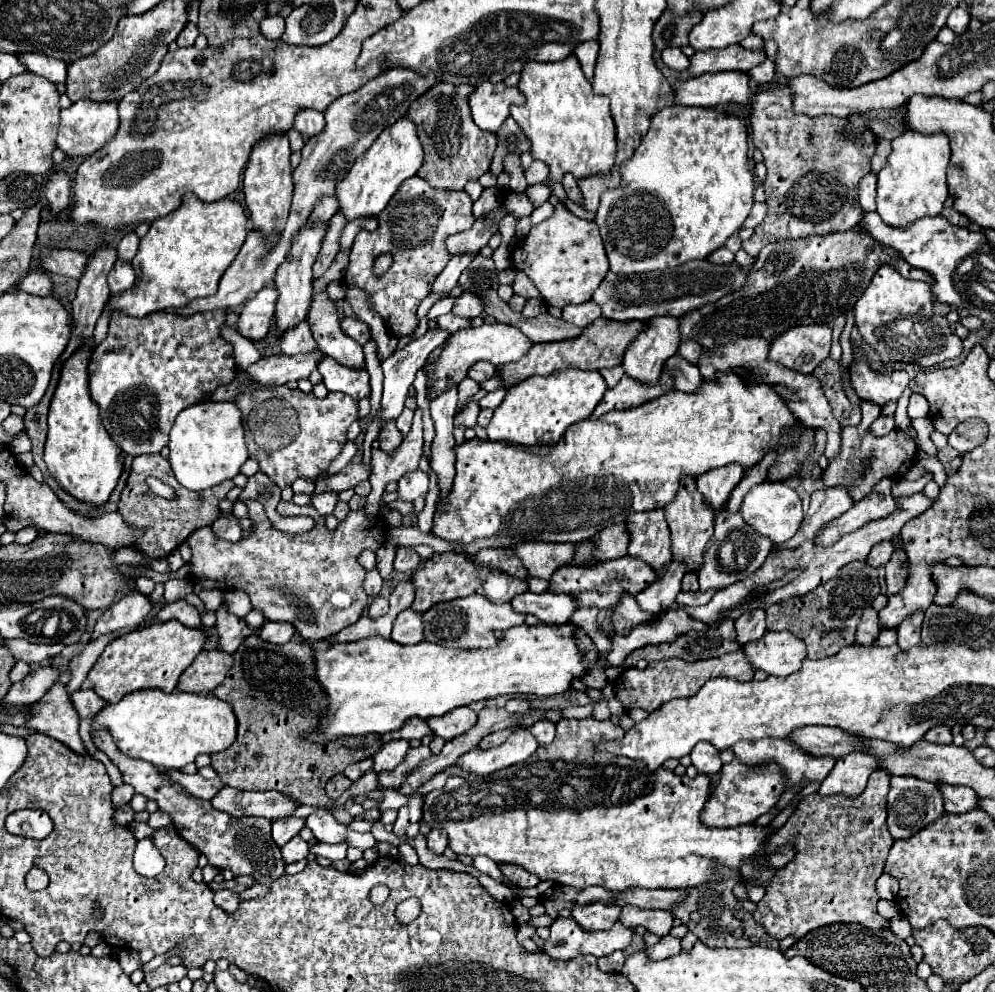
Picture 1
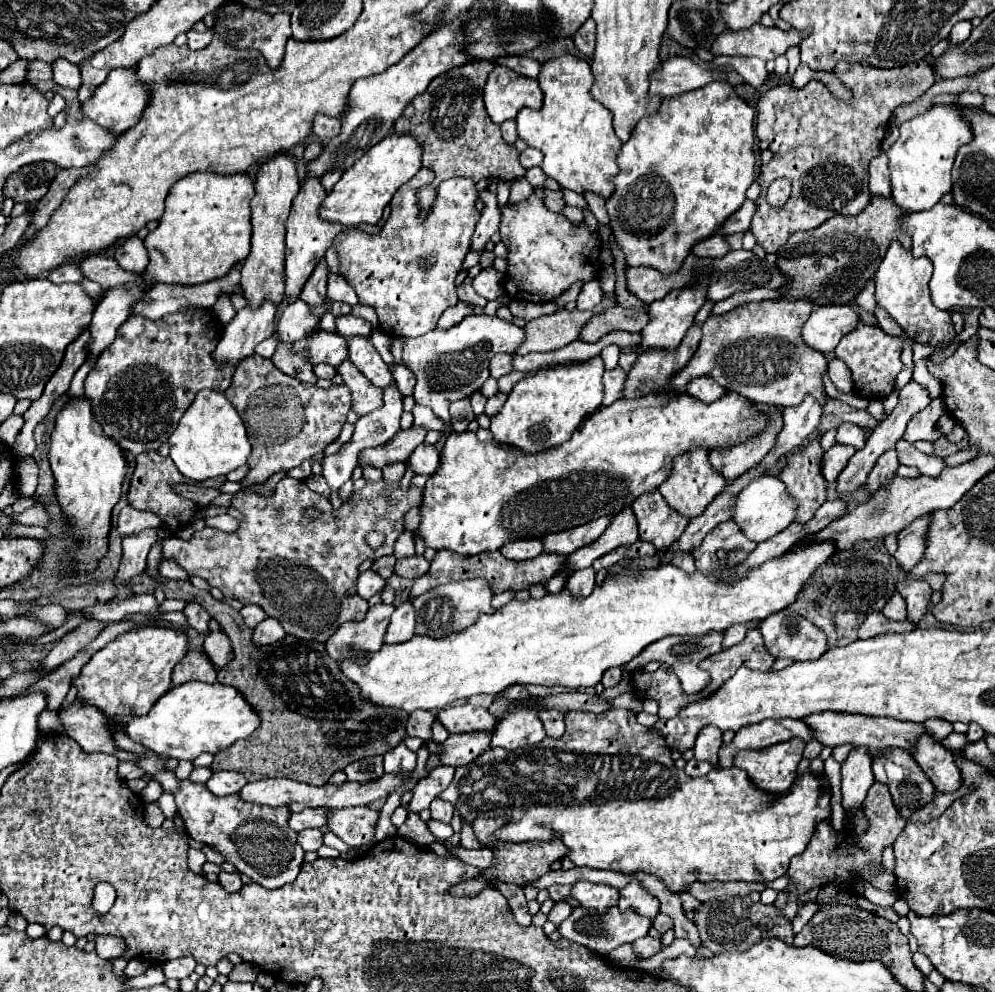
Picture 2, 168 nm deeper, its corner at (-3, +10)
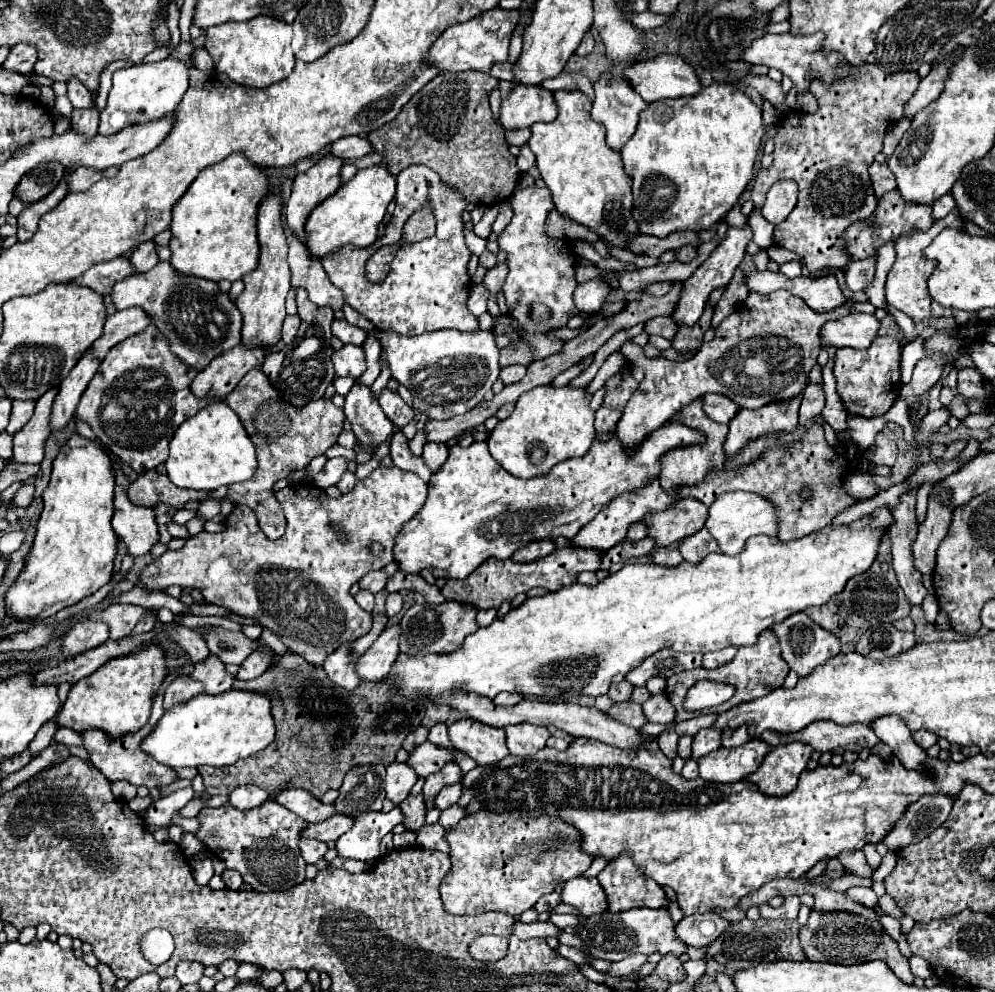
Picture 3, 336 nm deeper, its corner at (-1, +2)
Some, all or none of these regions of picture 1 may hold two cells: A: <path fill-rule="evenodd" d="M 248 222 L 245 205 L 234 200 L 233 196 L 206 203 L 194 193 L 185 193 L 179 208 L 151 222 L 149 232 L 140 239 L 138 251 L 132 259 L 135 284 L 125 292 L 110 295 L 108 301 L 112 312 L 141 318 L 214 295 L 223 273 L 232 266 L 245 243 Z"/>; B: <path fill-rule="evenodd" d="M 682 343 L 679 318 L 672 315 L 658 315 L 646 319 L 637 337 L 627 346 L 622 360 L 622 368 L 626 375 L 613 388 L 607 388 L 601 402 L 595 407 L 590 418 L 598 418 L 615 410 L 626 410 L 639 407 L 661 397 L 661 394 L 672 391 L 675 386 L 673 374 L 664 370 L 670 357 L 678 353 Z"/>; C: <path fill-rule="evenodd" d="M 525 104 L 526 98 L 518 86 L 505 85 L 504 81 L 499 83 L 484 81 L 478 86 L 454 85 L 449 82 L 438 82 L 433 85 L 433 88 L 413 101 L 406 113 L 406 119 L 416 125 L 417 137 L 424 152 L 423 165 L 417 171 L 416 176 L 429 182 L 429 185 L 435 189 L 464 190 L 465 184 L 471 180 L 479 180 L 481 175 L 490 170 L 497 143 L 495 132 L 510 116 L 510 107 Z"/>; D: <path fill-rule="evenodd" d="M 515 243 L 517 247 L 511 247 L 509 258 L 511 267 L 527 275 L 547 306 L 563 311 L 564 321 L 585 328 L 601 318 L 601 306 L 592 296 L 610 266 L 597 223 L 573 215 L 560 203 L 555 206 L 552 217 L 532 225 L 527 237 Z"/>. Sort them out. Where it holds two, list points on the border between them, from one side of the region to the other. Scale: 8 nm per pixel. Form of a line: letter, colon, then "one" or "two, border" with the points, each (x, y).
A: one
B: two, border (664, 370), (655, 384), (647, 384), (636, 380), (626, 373)
C: two, border (476, 86), (467, 99), (472, 120), (484, 130), (494, 132)
D: two, border (591, 300), (569, 303), (561, 309)

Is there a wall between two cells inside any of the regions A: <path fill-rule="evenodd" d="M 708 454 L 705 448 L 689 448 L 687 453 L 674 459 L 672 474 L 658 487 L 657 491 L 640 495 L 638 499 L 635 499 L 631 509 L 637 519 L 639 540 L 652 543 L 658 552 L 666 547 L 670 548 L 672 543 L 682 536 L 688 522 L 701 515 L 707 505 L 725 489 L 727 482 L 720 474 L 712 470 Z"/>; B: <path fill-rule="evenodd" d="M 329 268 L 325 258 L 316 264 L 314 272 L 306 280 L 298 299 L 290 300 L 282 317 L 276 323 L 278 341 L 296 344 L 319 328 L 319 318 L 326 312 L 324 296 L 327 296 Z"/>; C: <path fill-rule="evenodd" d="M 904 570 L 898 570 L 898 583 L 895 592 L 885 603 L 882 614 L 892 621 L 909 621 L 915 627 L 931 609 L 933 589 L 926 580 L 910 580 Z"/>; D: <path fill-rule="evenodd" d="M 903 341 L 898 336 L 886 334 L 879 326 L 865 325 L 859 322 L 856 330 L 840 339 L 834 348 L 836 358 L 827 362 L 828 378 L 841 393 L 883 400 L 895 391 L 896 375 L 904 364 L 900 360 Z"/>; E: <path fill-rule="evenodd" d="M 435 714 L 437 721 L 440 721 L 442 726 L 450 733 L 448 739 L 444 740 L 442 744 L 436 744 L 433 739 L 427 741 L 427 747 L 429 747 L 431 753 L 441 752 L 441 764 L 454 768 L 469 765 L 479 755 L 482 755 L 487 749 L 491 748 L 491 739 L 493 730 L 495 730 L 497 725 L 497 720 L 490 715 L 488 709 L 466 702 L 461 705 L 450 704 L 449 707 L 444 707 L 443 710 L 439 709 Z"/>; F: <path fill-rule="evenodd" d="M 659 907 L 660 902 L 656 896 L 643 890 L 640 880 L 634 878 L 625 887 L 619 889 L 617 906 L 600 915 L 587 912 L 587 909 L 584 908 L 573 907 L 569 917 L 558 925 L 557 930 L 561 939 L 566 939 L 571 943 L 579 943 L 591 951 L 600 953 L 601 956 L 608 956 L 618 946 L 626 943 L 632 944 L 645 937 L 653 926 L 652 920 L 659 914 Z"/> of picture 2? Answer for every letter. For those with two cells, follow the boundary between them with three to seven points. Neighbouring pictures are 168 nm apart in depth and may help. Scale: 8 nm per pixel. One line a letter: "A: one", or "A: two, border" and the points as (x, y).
A: two, border (659, 490), (670, 507), (679, 514), (691, 519)
B: two, border (298, 298), (306, 302), (318, 318)
C: two, border (895, 590), (905, 602), (907, 619)
D: two, border (836, 358), (839, 358), (851, 372), (850, 375), (855, 391)
E: two, border (492, 730), (473, 730), (450, 734)
F: two, border (617, 905), (620, 911), (631, 909), (651, 920)

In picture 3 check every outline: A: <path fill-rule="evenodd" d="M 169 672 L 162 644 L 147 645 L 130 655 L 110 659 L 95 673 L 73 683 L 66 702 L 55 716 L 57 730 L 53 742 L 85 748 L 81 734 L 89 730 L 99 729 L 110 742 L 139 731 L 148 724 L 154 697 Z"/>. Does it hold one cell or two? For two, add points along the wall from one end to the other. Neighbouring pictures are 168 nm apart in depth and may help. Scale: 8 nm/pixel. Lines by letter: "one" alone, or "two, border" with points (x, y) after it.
A: two, border (57, 728), (66, 726), (80, 734)

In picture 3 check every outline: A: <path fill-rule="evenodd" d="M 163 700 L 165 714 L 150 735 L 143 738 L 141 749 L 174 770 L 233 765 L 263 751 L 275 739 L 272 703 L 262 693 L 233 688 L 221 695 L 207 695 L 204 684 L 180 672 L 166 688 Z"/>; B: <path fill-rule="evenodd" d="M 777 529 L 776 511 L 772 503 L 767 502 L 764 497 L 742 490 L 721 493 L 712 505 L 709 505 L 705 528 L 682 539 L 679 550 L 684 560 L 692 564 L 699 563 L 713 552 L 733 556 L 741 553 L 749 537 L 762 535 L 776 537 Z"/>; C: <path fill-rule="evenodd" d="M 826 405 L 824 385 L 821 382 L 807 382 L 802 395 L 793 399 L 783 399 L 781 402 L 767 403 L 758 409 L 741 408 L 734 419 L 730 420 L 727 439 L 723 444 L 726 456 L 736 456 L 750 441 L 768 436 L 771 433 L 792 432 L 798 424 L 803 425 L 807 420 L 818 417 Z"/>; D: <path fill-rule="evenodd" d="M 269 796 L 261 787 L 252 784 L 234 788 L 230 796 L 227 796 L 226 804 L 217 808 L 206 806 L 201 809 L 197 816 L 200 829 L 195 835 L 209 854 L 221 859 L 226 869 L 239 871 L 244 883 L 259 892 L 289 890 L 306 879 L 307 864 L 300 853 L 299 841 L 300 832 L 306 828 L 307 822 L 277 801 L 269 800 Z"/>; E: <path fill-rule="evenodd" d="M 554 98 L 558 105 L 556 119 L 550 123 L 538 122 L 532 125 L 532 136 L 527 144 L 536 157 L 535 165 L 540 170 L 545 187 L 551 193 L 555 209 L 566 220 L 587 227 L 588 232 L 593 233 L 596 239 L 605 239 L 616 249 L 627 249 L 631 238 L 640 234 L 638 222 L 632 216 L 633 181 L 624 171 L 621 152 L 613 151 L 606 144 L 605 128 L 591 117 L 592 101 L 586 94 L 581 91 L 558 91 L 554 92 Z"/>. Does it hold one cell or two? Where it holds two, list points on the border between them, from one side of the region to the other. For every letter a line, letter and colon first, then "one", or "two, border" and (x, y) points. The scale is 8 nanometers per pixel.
A: two, border (204, 692), (176, 704), (165, 712)
B: two, border (706, 527), (713, 539), (721, 551)
C: two, border (802, 395), (798, 408), (799, 423)
D: two, border (229, 801), (232, 806), (239, 810), (254, 808), (268, 801)
E: one

